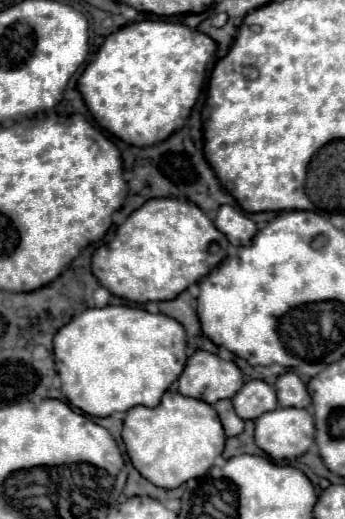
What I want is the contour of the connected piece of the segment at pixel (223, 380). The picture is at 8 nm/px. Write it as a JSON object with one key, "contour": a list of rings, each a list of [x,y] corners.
{"contour":[[[196,351],[188,359],[178,383],[182,395],[214,405],[220,399],[234,397],[244,385],[244,375],[234,361],[224,361],[208,351]]]}

